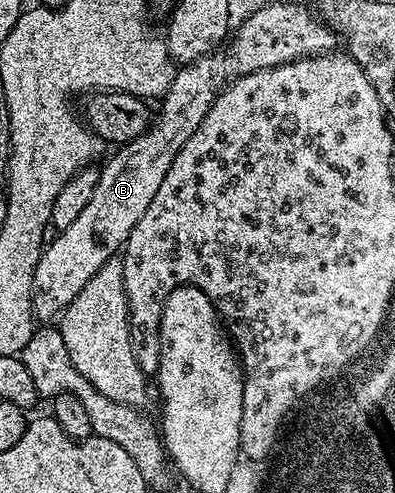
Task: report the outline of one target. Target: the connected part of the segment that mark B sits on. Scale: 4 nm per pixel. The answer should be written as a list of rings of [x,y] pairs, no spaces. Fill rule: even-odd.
[[[201,60],[173,73],[170,88],[159,99],[160,115],[157,118],[155,115],[154,124],[149,125],[142,136],[123,143],[117,149],[120,151],[110,155],[108,163],[99,167],[97,186],[86,208],[74,224],[59,231],[55,235],[57,238],[41,250],[32,281],[32,313],[37,323],[51,323],[65,313],[102,264],[123,251],[130,232],[134,232],[138,220],[142,220],[142,212],[150,208],[150,200],[154,200],[158,188],[162,188],[162,180],[166,180],[174,156],[178,156],[186,140],[198,132],[198,124],[202,124],[206,112],[210,112],[214,104],[218,85],[210,63]]]

